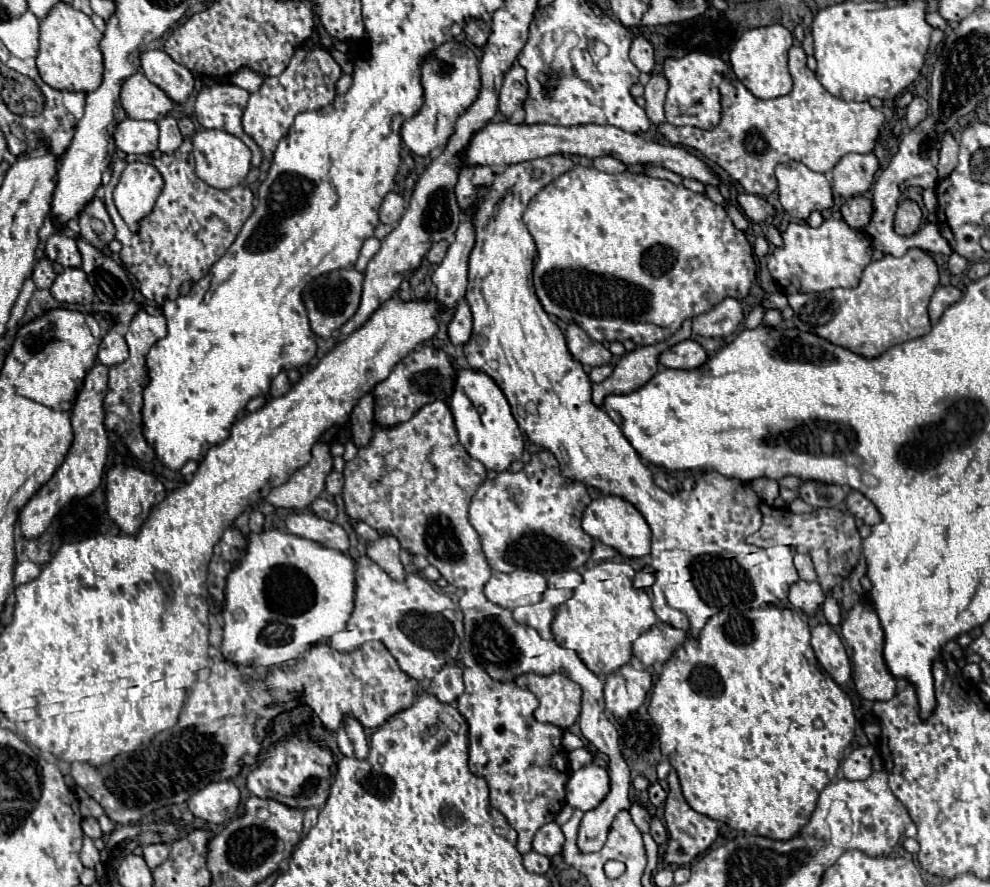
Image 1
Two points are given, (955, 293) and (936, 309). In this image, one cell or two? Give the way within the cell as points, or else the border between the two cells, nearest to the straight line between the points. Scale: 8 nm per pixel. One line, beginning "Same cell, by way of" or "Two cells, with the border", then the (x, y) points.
Same cell, by way of (941, 297)

